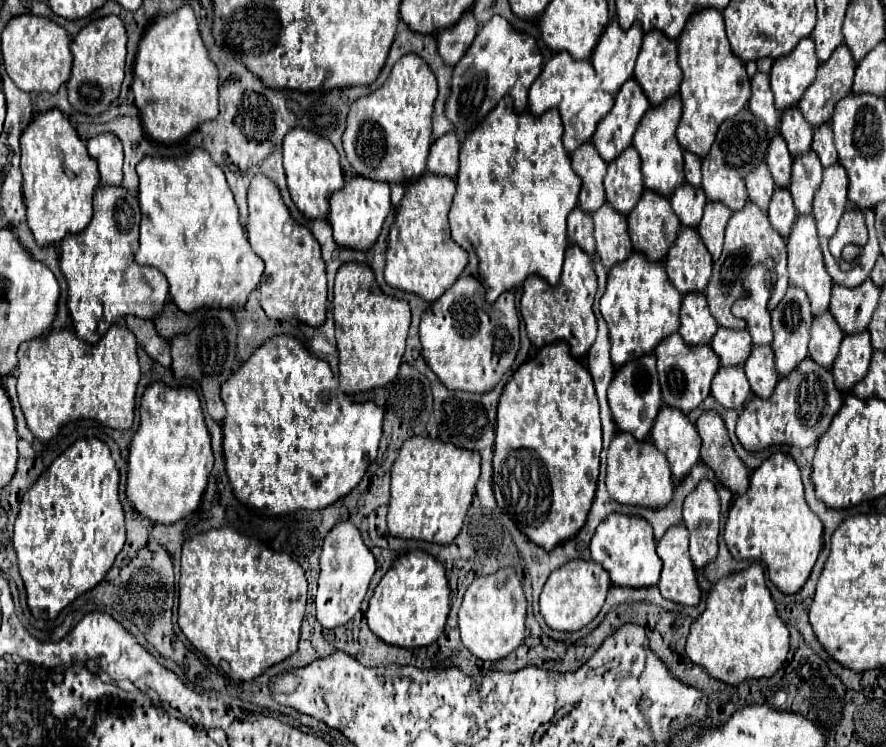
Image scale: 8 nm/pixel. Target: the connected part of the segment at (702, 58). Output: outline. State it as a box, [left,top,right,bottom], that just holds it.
[677,9,751,157]

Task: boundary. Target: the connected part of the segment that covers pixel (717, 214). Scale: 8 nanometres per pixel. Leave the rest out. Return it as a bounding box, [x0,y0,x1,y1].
[697,201,731,261]

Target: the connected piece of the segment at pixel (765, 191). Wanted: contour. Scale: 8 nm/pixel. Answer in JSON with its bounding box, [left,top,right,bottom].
[747,163,775,211]

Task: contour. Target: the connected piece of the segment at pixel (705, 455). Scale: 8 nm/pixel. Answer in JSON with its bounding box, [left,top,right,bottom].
[697,411,749,495]

